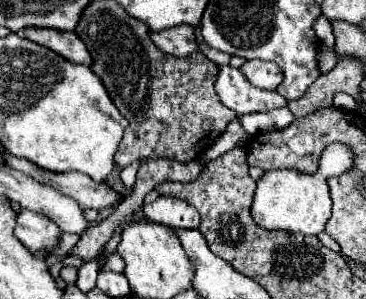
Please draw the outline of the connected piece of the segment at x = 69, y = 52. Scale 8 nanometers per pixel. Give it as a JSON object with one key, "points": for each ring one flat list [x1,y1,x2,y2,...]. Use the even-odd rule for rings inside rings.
{"points":[[27,28,27,30,23,30,23,34,25,34,25,38,57,52,59,56,63,56,65,60,69,60,73,64,91,66,91,56,75,32,51,30,51,28]]}

